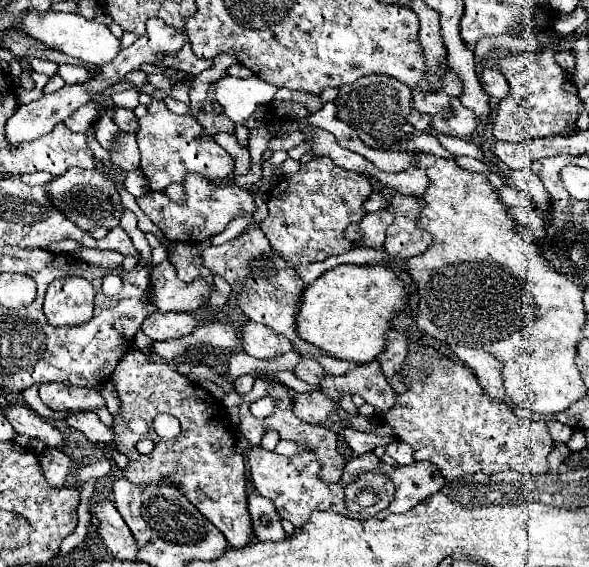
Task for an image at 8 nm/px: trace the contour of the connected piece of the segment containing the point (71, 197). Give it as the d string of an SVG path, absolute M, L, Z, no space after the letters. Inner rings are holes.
M70 168L66 174L58 176L52 180L48 186L48 194L52 196L52 204L72 218L82 230L90 230L94 226L104 226L104 228L116 228L122 218L122 202L116 186L110 182L110 178L100 172L100 170L80 170L80 168Z

